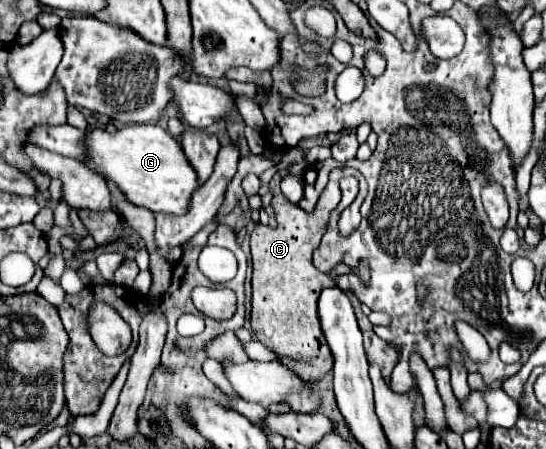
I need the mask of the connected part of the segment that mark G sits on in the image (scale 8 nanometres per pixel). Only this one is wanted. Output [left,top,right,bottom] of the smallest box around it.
[85,125,199,215]

